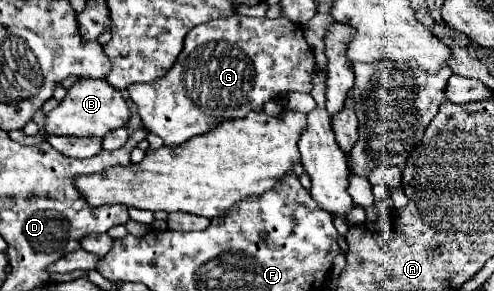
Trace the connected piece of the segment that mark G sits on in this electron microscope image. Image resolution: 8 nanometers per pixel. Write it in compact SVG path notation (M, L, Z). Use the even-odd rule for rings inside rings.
M228 16L194 26L184 38L184 50L180 52L176 64L168 70L168 74L154 82L134 84L128 88L128 94L138 104L138 114L144 122L144 128L160 136L164 140L164 146L176 148L192 136L208 132L218 122L224 122L224 114L226 120L244 118L252 110L262 110L264 102L270 98L278 98L288 92L310 92L314 88L314 68L316 60L310 44L304 38L304 30L290 18L280 16L276 20L270 20Z

